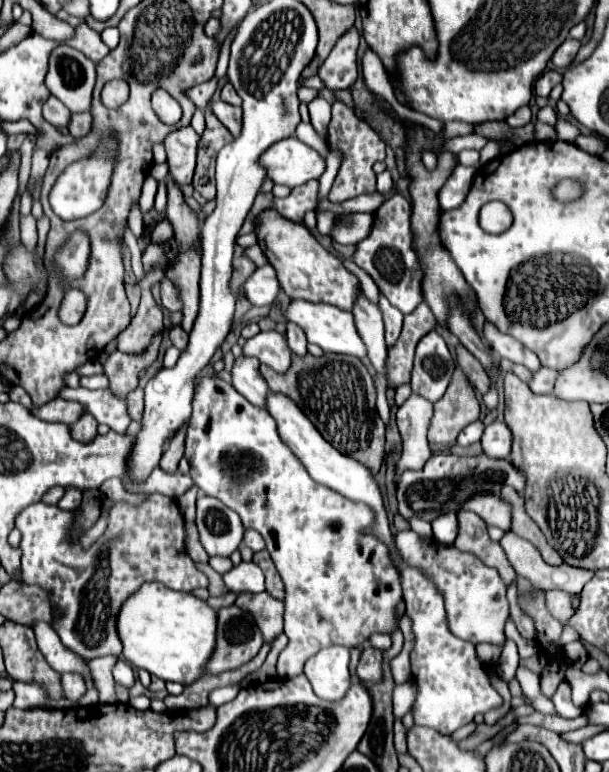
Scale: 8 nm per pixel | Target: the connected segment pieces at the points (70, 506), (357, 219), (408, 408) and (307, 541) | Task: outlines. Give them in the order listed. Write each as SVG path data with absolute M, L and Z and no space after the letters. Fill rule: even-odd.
M67 489L65 495L63 495L63 499L61 499L59 503L61 503L61 509L73 511L73 509L81 503L81 491L77 491L77 489Z
M355 213L347 217L339 217L339 223L333 229L333 237L343 245L355 245L363 241L373 227L373 215L371 213Z
M415 393L399 407L397 427L401 433L403 451L395 463L395 483L405 471L417 471L431 457L427 445L427 429L433 417L433 403L417 397Z
M197 377L191 405L193 415L187 427L185 459L191 465L193 483L205 495L223 501L239 513L245 529L255 529L263 535L267 551L285 583L285 635L289 643L279 653L277 675L301 675L305 661L323 647L343 645L351 649L365 645L373 633L393 633L399 627L397 605L403 599L401 575L391 559L389 547L371 533L361 535L361 529L373 525L373 509L315 483L301 461L279 439L269 411L251 405L219 377ZM241 455L245 455L243 463L237 461Z

